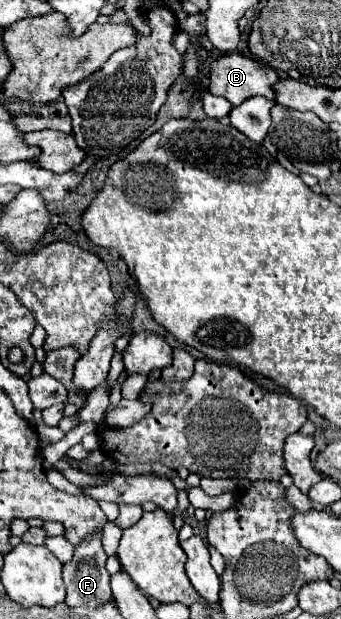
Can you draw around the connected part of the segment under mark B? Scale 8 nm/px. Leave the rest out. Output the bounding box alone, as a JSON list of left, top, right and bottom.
[209,54,279,106]

